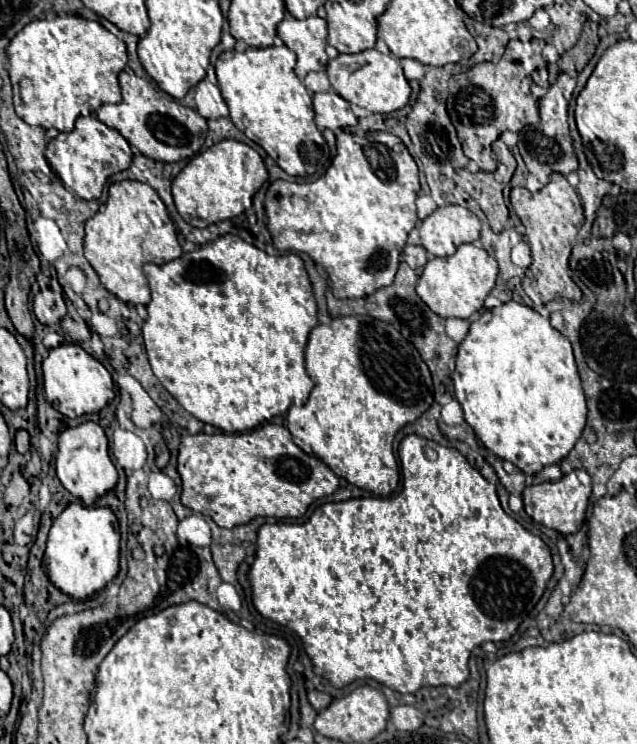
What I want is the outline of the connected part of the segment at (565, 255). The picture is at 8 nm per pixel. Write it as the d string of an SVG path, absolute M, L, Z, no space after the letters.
M552 173L550 175L550 183L544 185L540 191L530 193L526 187L514 187L510 191L510 203L516 211L516 215L520 217L522 225L525 227L525 239L530 245L532 265L529 266L526 276L522 281L522 286L535 305L544 305L554 299L570 299L570 301L580 301L582 293L578 289L578 285L572 281L569 275L569 257L574 245L574 239L578 235L578 229L584 223L584 209L580 203L580 197L576 193L576 189L566 181L564 175L560 173Z

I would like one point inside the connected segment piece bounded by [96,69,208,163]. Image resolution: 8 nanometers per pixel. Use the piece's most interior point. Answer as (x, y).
(150, 120)

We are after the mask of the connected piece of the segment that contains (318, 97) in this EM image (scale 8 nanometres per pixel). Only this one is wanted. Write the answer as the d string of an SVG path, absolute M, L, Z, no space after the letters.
M334 91L314 95L314 113L316 113L316 125L322 129L334 131L358 123L350 109L350 103Z

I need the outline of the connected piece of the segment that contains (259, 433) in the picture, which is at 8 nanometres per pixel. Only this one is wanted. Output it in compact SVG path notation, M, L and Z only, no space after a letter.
M264 423L246 433L182 435L178 449L178 473L182 479L182 505L196 513L212 517L216 525L226 529L244 525L254 517L300 517L306 513L310 503L320 497L328 497L338 489L338 477L334 475L334 471L324 461L304 453L292 441L290 431L274 423Z

